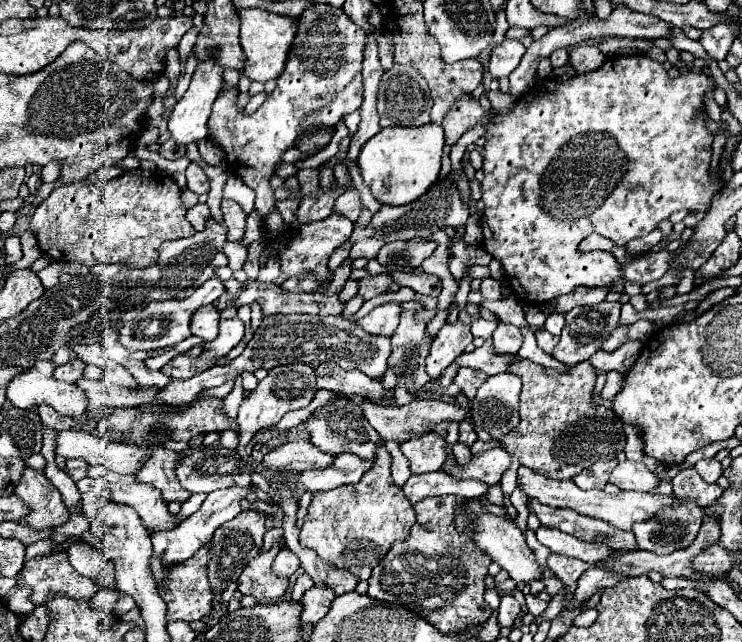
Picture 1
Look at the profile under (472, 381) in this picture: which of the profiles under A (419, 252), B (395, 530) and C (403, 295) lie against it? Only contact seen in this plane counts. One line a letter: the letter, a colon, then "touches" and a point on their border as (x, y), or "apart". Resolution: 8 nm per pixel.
A: apart
B: apart
C: apart

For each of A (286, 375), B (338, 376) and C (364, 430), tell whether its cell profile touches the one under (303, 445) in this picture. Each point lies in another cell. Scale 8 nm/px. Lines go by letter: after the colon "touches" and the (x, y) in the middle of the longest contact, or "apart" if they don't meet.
A: apart
B: apart
C: touches (318, 447)

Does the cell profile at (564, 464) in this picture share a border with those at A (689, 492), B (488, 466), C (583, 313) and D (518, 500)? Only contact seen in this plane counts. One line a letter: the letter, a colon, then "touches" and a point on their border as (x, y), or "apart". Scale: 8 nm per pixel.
A: apart
B: touches (507, 450)
C: touches (579, 362)
D: apart

